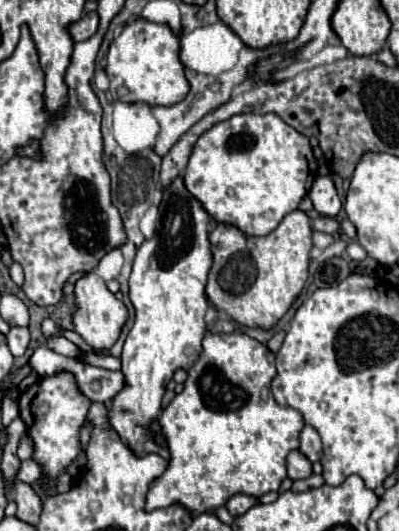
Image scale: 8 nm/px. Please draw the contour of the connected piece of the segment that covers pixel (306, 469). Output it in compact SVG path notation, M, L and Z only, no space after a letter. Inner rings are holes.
M293 450L287 456L287 476L291 480L299 480L299 478L309 478L311 476L311 462L299 450Z

